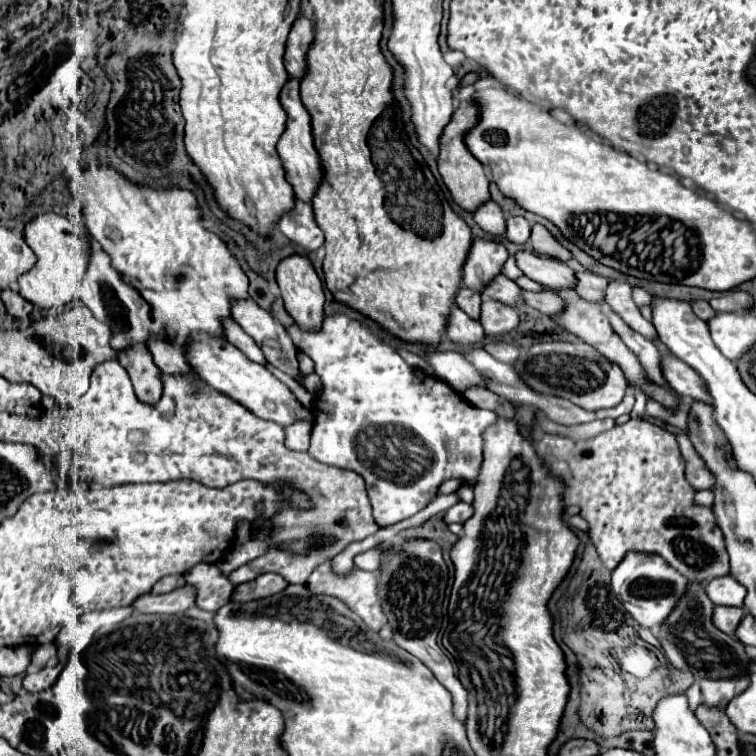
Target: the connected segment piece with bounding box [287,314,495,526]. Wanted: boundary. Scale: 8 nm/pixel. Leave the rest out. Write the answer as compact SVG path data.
M333 314L333 316L325 316L323 324L319 330L303 330L299 328L297 324L291 324L287 328L295 348L299 352L305 352L313 362L315 362L315 374L321 378L321 394L317 394L313 398L313 404L311 404L311 412L315 414L313 416L313 432L311 432L311 446L309 446L309 454L319 460L319 462L325 462L325 464L331 464L331 466L337 466L337 468L349 468L357 474L361 474L365 478L365 484L367 484L367 492L369 492L369 500L371 500L371 506L373 506L373 516L375 516L375 522L379 526L391 526L391 524L397 524L413 514L417 514L419 510L423 510L435 496L437 496L437 488L449 480L449 478L467 478L467 480L473 480L477 474L479 474L479 468L481 468L481 462L483 462L483 430L487 426L491 426L495 422L495 412L491 410L483 410L483 408L477 408L475 404L471 404L463 394L459 394L457 390L451 390L451 386L447 386L441 378L435 378L435 376L429 376L425 374L423 370L419 368L411 368L395 350L391 344L383 342L379 336L375 336L367 326L363 326L359 320L353 320L345 314Z

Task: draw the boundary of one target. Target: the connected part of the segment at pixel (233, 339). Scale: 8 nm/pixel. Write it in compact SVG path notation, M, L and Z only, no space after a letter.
M223 318L223 332L225 332L225 338L233 346L237 346L239 350L243 350L251 360L255 360L259 364L265 364L265 356L261 354L259 346L251 340L251 336L247 336L243 332L243 328L237 322L233 322L233 318Z

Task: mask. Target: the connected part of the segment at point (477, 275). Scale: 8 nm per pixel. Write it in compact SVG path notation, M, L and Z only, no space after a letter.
M473 238L467 262L463 266L463 284L479 290L497 274L501 274L503 262L509 258L509 252L501 242Z

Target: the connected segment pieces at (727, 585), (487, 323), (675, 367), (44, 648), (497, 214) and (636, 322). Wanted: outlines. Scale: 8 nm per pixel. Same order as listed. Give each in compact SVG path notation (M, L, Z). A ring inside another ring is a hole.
M721 576L707 584L707 596L719 606L743 606L745 590L733 576Z
M483 300L481 304L481 326L485 328L487 336L501 336L517 328L519 316L513 306L503 306L499 300Z
M663 354L661 356L661 372L663 372L665 382L679 396L699 400L699 402L711 402L711 396L707 394L707 388L705 388L703 380L683 360L679 360L671 354Z
M54 642L38 646L31 660L31 669L39 670L54 663L55 653L57 653L57 647Z
M487 200L483 206L479 206L479 210L473 212L473 218L489 234L503 234L505 232L503 212L501 212L499 204L493 200Z
M611 280L607 290L605 290L605 298L611 304L611 308L617 310L617 314L639 334L643 334L647 340L655 340L657 332L653 328L653 324L649 320L645 320L637 308L637 304L631 298L631 286L627 282L619 282L619 280Z

